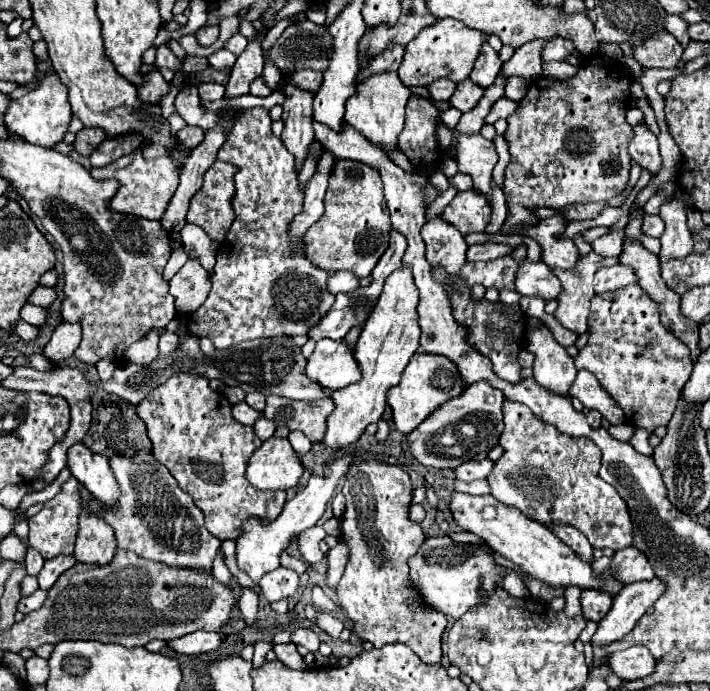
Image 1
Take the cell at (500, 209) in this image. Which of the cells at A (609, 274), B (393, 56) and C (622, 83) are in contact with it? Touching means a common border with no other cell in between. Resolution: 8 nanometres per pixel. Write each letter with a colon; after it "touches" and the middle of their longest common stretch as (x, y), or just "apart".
A: apart
B: apart
C: touches (506, 209)

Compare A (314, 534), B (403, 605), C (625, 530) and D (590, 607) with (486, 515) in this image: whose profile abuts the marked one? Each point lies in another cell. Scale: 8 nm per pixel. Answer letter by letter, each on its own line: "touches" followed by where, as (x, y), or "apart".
A: apart
B: apart
C: touches (518, 509)
D: touches (592, 588)

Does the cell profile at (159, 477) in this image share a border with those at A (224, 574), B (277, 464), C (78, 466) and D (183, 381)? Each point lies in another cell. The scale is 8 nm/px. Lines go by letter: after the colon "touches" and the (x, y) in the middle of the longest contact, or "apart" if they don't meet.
A: touches (213, 561)
B: apart
C: touches (118, 485)
D: touches (188, 495)

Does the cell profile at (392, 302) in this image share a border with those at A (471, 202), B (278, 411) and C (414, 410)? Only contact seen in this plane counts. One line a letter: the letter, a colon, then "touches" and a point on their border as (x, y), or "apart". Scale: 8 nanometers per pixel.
A: apart
B: touches (326, 419)
C: touches (401, 377)

